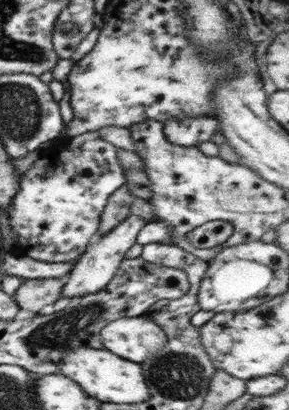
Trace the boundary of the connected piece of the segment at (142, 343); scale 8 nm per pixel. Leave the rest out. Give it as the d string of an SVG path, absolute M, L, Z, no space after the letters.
M144 315L111 321L101 329L100 338L104 349L141 365L168 343L166 332Z

